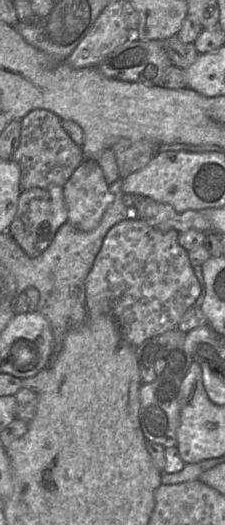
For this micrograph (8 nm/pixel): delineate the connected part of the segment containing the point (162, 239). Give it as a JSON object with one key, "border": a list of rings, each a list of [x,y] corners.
{"border":[[[133,216],[115,224],[104,237],[86,278],[87,317],[111,316],[133,347],[178,329],[182,316],[201,293],[188,251],[179,244],[178,236],[174,229],[161,231]]]}

